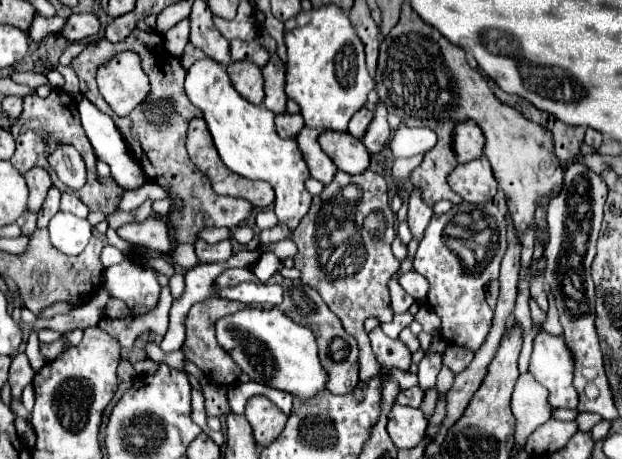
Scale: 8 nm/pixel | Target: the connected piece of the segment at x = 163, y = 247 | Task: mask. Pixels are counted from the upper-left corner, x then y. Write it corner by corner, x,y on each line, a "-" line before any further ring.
155,211
141,223
135,223
135,225
125,223
123,227
117,229
117,235
131,245
143,243
163,255
169,255
173,251
173,241
169,239
167,221
161,215
157,215

